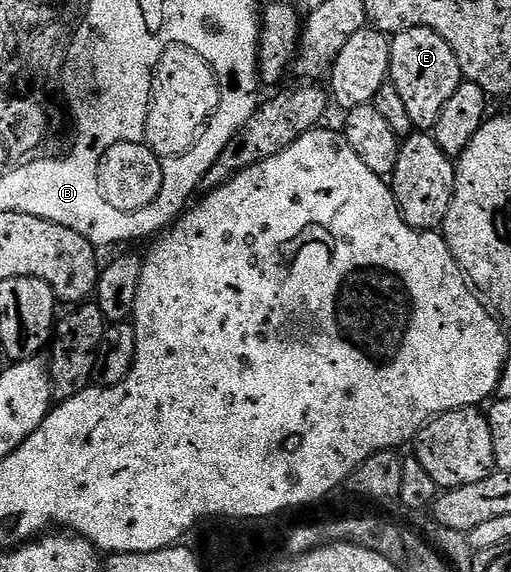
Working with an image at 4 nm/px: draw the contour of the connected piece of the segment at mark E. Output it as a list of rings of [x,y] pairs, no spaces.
[[[410,28],[396,32],[391,41],[391,74],[389,80],[394,84],[397,94],[405,104],[409,118],[419,130],[435,127],[446,103],[453,98],[459,85],[464,82],[463,71],[445,38],[428,28]]]

